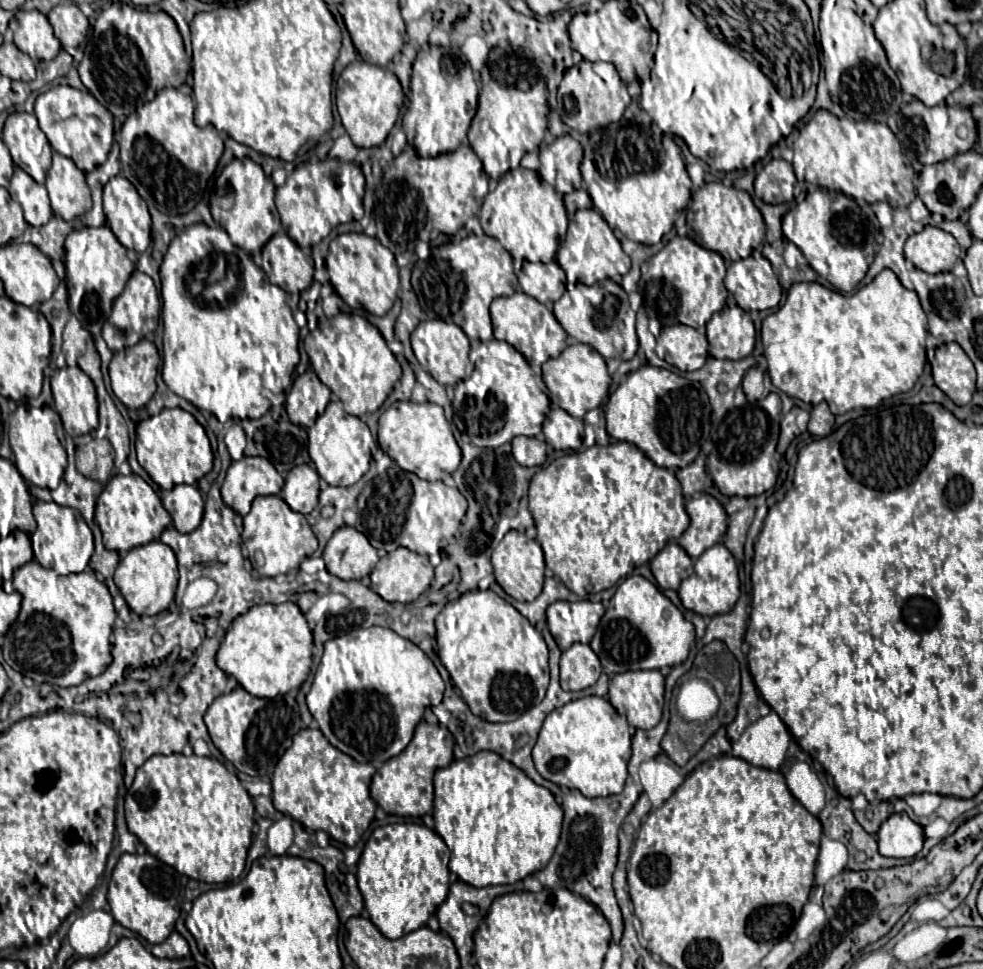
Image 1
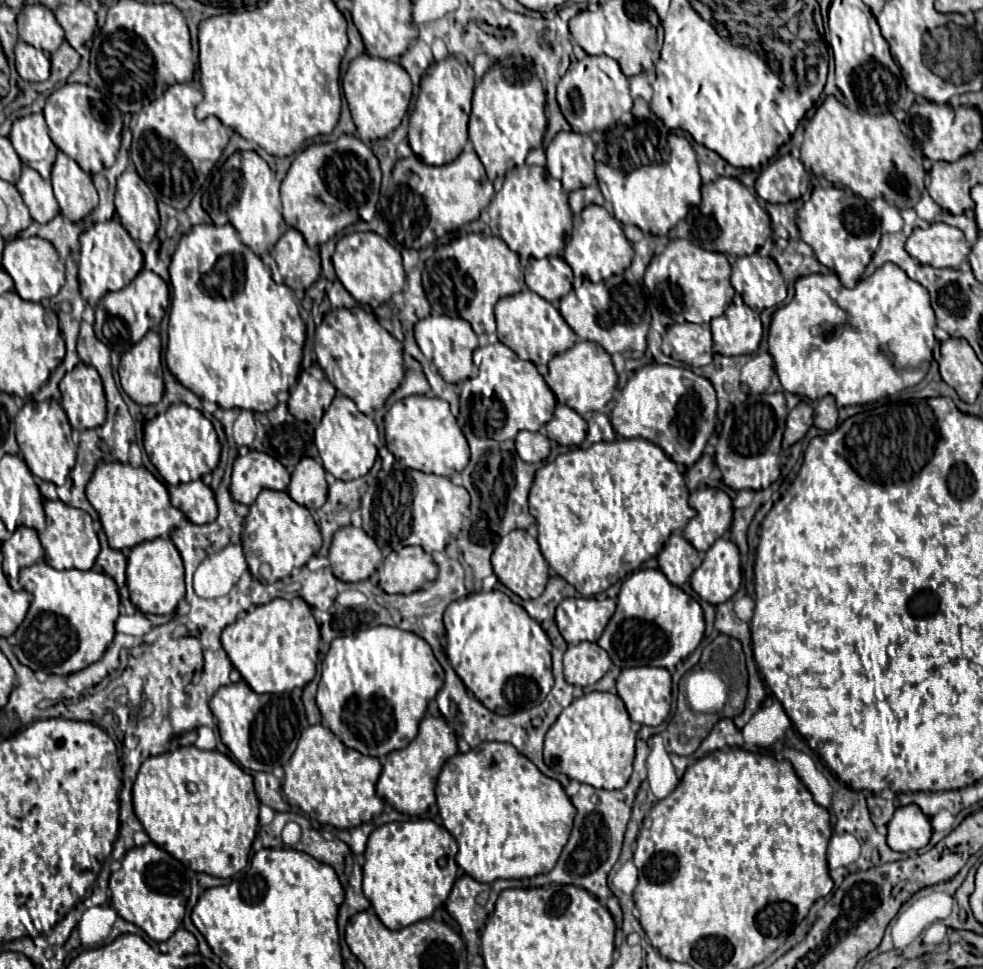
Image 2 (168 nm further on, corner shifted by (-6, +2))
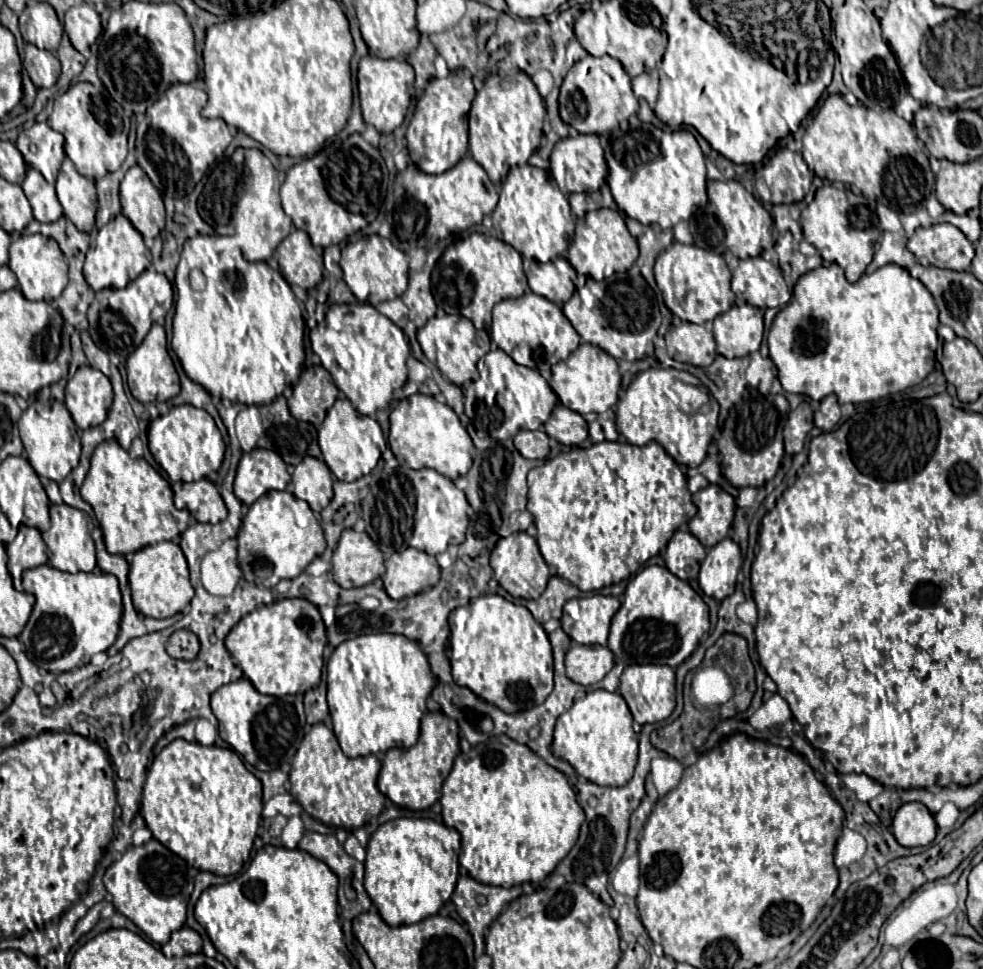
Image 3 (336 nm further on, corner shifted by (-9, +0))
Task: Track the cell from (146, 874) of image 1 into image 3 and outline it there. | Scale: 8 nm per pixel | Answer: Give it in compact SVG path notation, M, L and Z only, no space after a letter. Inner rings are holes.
M157 839L141 847L131 845L119 861L115 861L103 877L105 889L111 893L115 909L131 919L153 943L167 943L173 931L185 925L187 901L193 893L193 879L197 869L187 865L179 855L171 853Z

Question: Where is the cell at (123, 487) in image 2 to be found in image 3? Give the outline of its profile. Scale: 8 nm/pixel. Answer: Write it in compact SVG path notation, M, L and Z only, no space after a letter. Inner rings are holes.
M105 439L93 451L89 473L81 485L81 497L93 507L109 553L125 555L151 543L175 541L191 523L191 513L173 505L173 491L167 479L143 457L133 459L115 439Z

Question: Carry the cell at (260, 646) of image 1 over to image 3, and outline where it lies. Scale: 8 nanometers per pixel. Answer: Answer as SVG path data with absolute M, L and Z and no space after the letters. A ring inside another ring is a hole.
M279 599L271 605L263 605L249 615L245 615L225 637L225 647L237 665L243 669L243 675L255 685L259 693L285 697L293 693L305 693L319 685L323 669L323 649L327 645L325 625L319 609L307 599Z

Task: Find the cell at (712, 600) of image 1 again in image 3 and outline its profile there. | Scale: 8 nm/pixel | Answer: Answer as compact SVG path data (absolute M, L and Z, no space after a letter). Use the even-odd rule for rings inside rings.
M729 537L713 545L701 563L699 587L705 595L721 601L735 591L737 573L741 569L741 549Z

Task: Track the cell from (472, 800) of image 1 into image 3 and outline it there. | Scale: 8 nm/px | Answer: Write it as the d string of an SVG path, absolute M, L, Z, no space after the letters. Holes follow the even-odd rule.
M507 735L491 737L471 747L469 753L457 755L441 789L441 807L445 825L457 829L461 835L459 863L473 879L479 879L479 883L499 887L513 887L525 881L543 881L571 851L585 819L567 775L547 765L527 745L521 745Z

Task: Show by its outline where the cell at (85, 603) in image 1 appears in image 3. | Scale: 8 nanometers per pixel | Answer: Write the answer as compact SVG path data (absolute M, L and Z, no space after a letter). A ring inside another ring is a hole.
M41 565L23 571L22 580L13 585L17 591L27 591L37 599L27 625L19 635L27 657L35 665L49 673L69 671L89 663L93 655L107 651L113 645L123 613L121 591L115 575L103 571L71 575L51 565Z

